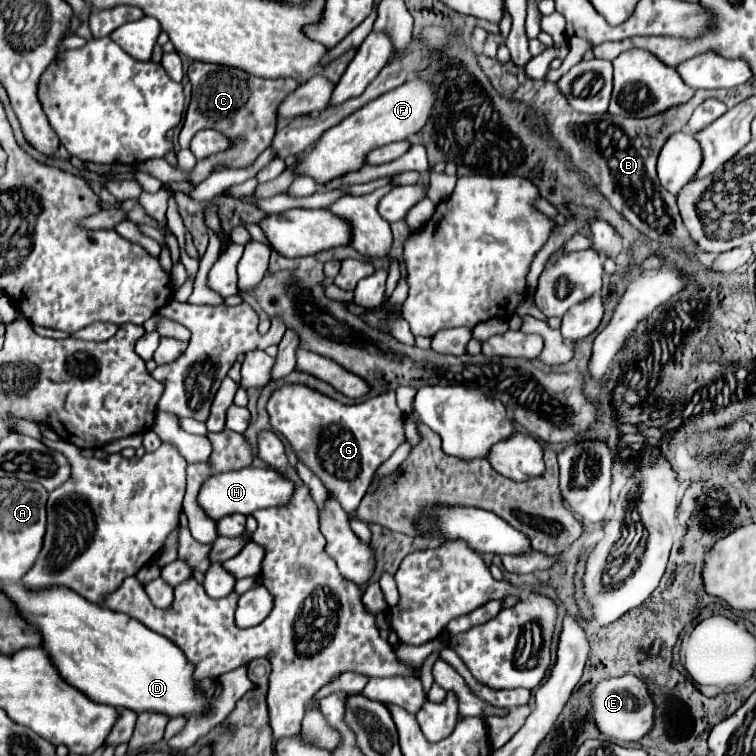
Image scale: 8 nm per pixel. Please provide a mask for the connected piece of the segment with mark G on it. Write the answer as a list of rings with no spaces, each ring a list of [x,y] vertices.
[[[286,384],[266,404],[272,428],[288,438],[304,464],[338,496],[350,514],[358,508],[376,470],[404,442],[404,414],[396,406],[394,392],[386,390],[360,404],[340,404],[308,386]]]

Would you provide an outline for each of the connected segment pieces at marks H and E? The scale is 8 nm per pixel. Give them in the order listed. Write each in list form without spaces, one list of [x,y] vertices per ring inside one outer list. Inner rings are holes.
[[[242,468],[210,476],[198,492],[198,504],[206,512],[206,516],[218,522],[220,518],[230,514],[250,516],[254,510],[260,508],[288,504],[292,498],[292,490],[294,490],[292,482],[282,478],[278,472],[270,472],[270,468]]]
[[[628,674],[604,678],[590,692],[590,702],[592,702],[592,706],[590,706],[592,720],[598,728],[598,732],[608,736],[610,740],[636,742],[652,730],[654,702],[646,690],[646,684],[640,678],[630,678]]]

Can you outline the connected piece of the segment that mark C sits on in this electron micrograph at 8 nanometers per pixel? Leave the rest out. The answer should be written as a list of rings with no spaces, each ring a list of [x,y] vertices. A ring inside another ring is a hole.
[[[192,62],[188,68],[188,78],[192,82],[192,102],[188,106],[178,142],[180,146],[188,146],[194,134],[204,128],[212,128],[226,134],[226,138],[234,138],[234,146],[216,156],[216,164],[230,170],[252,166],[256,158],[270,146],[276,134],[278,106],[290,92],[298,88],[298,82],[290,78],[266,80],[238,68],[206,62]]]

